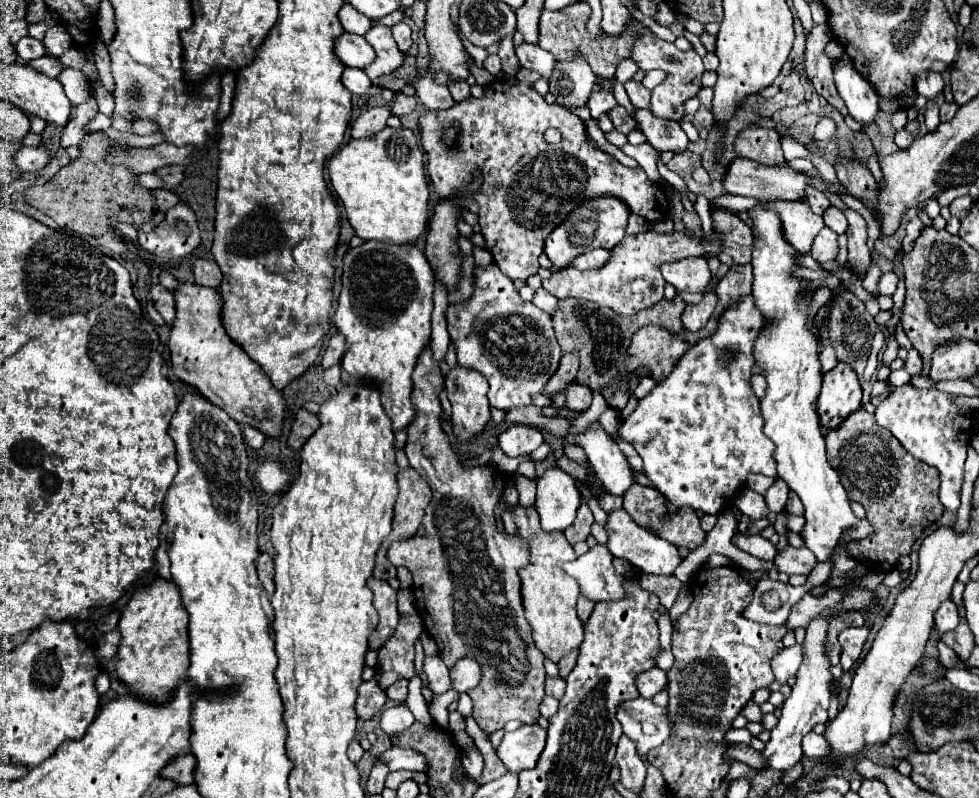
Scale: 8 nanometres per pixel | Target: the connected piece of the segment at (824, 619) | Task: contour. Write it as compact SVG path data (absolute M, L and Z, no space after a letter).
M853 588L843 602L833 610L833 612L821 612L819 618L815 618L809 626L807 626L807 636L805 636L805 644L803 644L803 664L797 672L797 684L793 686L791 696L783 702L783 710L781 710L781 718L779 724L771 730L771 740L765 744L765 750L761 752L761 760L765 764L765 768L773 768L773 770L789 770L793 768L801 756L801 738L811 732L811 728L819 722L827 722L827 710L829 710L829 682L833 680L831 672L829 672L829 660L825 656L825 636L827 636L827 624L829 618L849 612L849 610L861 610L861 608L869 608L877 602L875 592L865 590L865 588Z

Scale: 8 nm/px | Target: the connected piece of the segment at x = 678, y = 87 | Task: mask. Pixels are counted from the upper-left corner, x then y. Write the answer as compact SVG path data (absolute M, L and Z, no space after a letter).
M645 32L637 38L633 52L631 52L631 60L635 60L641 70L659 68L659 70L669 72L669 78L659 88L653 88L651 112L653 112L653 116L659 116L659 118L681 120L683 118L683 102L693 98L697 94L697 90L701 88L701 74L703 74L701 56L695 50L683 52L675 44L669 44L661 38L657 38L653 32Z

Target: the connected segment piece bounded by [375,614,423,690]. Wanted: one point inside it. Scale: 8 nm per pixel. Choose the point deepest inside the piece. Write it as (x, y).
(398, 653)

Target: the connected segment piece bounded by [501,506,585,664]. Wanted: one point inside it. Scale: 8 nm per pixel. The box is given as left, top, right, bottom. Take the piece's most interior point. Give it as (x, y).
(549, 595)

